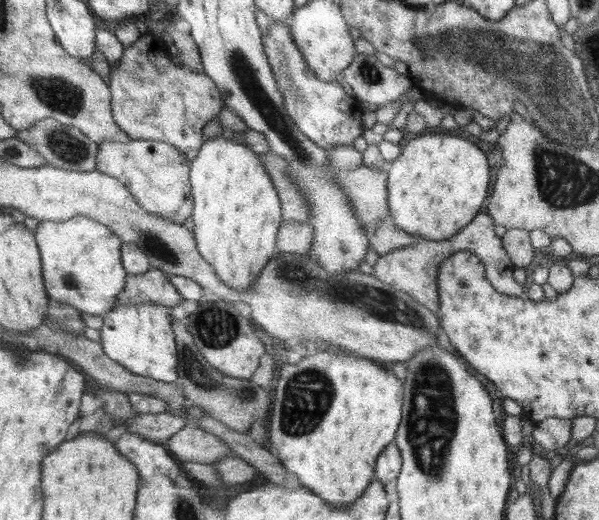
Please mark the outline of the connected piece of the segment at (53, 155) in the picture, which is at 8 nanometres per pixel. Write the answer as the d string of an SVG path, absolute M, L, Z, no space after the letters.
M46 118L36 122L32 128L17 131L17 137L29 144L38 154L41 154L48 165L62 170L90 172L97 170L97 154L99 145L82 134L78 128L65 126L54 118Z

